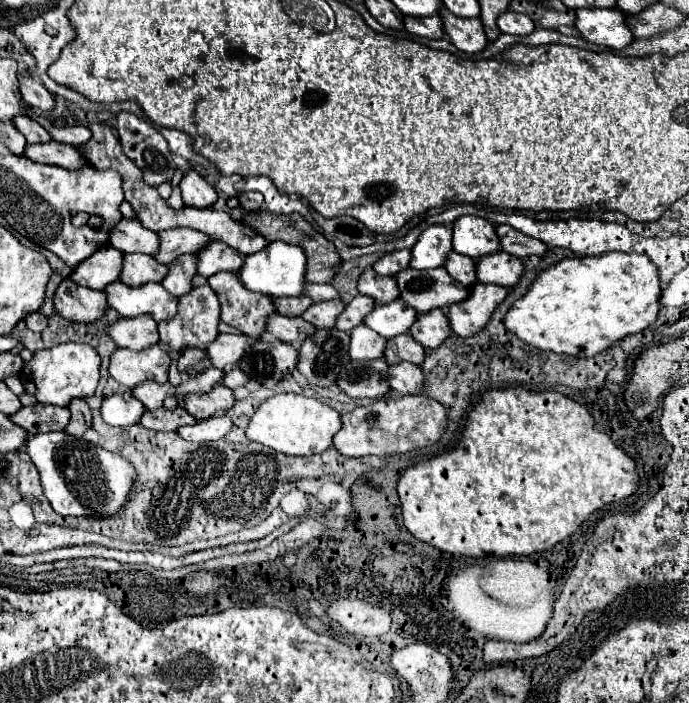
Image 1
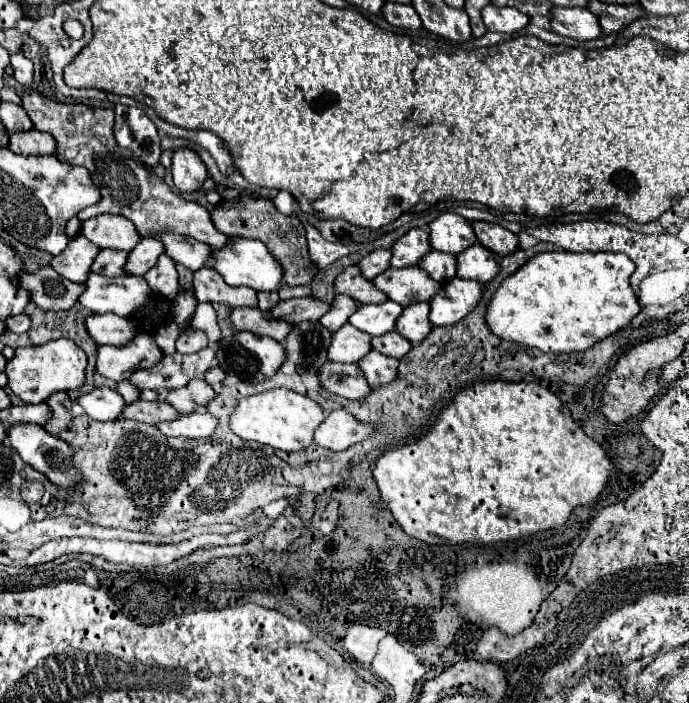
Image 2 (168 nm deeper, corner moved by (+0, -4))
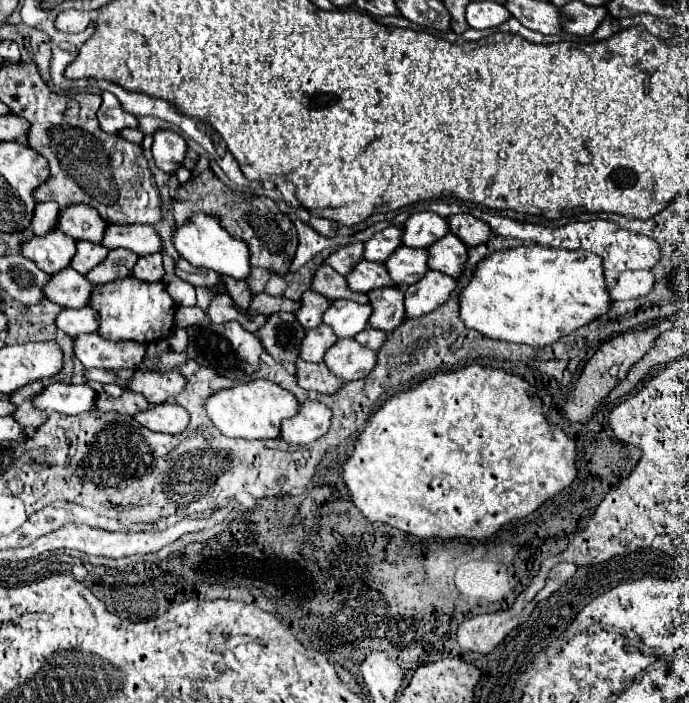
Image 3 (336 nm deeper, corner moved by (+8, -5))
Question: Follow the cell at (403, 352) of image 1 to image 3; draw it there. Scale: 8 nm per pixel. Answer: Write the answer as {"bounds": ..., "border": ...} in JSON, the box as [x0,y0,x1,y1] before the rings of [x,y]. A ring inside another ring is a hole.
{"bounds":[356,328,388,352],"border":[[[366,328],[366,330],[362,330],[362,332],[356,336],[356,342],[360,342],[360,344],[364,344],[366,348],[378,352],[378,348],[384,346],[386,338],[388,338],[386,332],[378,332],[378,330],[374,330],[374,328]]]}

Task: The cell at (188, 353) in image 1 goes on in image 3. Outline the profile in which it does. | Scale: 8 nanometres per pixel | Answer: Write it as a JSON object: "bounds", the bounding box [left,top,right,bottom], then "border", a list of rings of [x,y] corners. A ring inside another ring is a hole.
{"bounds":[168,328,188,352],"border":[[[178,328],[178,330],[172,330],[170,336],[168,336],[168,348],[172,352],[184,352],[188,348],[188,334],[184,328]]]}

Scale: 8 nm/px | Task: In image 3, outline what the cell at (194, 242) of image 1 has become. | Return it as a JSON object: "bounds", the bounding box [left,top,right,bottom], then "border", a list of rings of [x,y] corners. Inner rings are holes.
{"bounds":[86,248,138,284],"border":[[[116,248],[108,252],[108,258],[94,270],[86,274],[86,278],[94,284],[106,284],[118,278],[132,276],[132,268],[138,260],[138,254],[130,252],[128,248]]]}

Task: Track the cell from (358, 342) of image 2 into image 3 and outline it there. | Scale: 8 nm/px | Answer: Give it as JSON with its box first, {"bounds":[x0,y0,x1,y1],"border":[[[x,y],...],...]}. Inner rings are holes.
{"bounds":[302,324,338,362],"border":[[[322,324],[314,330],[306,332],[306,338],[302,340],[302,358],[306,362],[324,362],[324,354],[330,350],[330,346],[334,346],[338,340],[338,336],[334,336],[332,328]]]}

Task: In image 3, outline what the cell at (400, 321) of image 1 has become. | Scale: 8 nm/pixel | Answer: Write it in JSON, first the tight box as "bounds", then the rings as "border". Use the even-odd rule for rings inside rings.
{"bounds":[324,300,372,338],"border":[[[334,300],[324,312],[324,322],[332,326],[338,338],[354,338],[358,332],[368,328],[372,316],[370,304],[358,304],[350,300]]]}

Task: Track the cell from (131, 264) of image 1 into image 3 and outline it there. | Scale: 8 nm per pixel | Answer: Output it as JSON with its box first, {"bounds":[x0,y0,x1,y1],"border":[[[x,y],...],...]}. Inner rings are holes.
{"bounds":[72,242,108,272],"border":[[[78,242],[78,252],[72,260],[72,268],[76,272],[90,272],[92,268],[96,268],[98,264],[102,264],[102,260],[106,260],[108,256],[108,248],[100,246],[100,244],[90,244],[90,242]]]}

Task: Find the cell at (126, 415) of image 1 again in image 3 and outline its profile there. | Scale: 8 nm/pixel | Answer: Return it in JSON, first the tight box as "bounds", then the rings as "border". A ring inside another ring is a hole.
{"bounds":[34,384,96,414],"border":[[[50,384],[46,386],[38,396],[34,396],[34,406],[42,408],[46,412],[54,410],[54,412],[62,412],[62,414],[82,414],[82,412],[90,412],[96,406],[96,392],[88,386],[88,384]]]}

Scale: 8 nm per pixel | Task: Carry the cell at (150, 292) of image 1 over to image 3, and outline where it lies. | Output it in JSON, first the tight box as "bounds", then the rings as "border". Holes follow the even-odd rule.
{"bounds":[46,268,96,308],"border":[[[66,268],[66,272],[50,276],[50,284],[46,284],[46,298],[64,308],[84,308],[90,306],[94,288],[96,284],[84,274],[74,272],[74,268]]]}

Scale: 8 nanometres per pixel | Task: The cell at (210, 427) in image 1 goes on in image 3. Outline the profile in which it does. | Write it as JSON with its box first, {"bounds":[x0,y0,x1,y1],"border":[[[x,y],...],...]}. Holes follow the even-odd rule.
{"bounds":[134,402,190,434],"border":[[[174,402],[150,406],[146,412],[138,412],[138,416],[134,418],[144,428],[154,432],[164,432],[164,434],[182,434],[190,424],[190,414]]]}

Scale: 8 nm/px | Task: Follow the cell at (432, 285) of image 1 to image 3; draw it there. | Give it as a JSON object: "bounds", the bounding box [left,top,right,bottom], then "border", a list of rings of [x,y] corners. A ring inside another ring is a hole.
{"bounds":[346,260,398,292],"border":[[[362,260],[360,264],[356,264],[356,268],[350,272],[350,276],[346,276],[348,286],[354,292],[370,292],[376,288],[394,288],[398,286],[384,264],[374,264],[368,260]]]}

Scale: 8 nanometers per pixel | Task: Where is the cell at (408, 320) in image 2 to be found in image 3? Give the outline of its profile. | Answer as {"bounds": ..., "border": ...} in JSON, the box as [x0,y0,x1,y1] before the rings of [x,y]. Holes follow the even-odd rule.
{"bounds":[368,288,406,334],"border":[[[382,288],[368,292],[368,296],[370,296],[370,304],[374,304],[370,326],[386,334],[394,332],[398,324],[402,324],[402,320],[406,318],[404,292],[400,288]]]}

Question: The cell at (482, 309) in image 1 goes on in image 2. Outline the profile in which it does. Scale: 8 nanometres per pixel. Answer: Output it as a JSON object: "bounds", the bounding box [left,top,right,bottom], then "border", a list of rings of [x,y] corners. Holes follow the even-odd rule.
{"bounds":[430,279,482,325],"border":[[[448,279],[434,299],[430,299],[430,323],[432,325],[454,325],[462,321],[480,301],[482,287],[466,279]]]}

